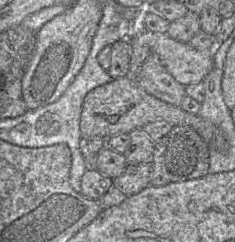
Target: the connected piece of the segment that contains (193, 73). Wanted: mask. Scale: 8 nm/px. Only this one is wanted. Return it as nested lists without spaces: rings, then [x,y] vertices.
[[[134,31],[127,40],[145,44],[158,54],[167,71],[183,86],[202,82],[214,66],[213,52],[199,51],[167,33]]]

